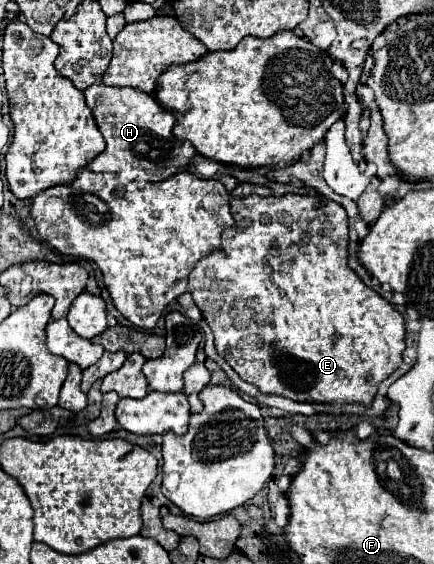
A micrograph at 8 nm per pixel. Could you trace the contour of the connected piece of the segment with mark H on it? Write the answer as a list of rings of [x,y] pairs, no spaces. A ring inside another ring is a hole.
[[[91,84],[85,92],[87,106],[91,108],[97,128],[103,134],[107,146],[101,154],[89,160],[87,168],[93,172],[113,172],[127,180],[147,180],[159,182],[173,176],[181,166],[191,164],[191,158],[197,154],[187,144],[177,142],[171,134],[175,124],[173,116],[161,108],[161,104],[137,88],[117,88],[105,84]]]

